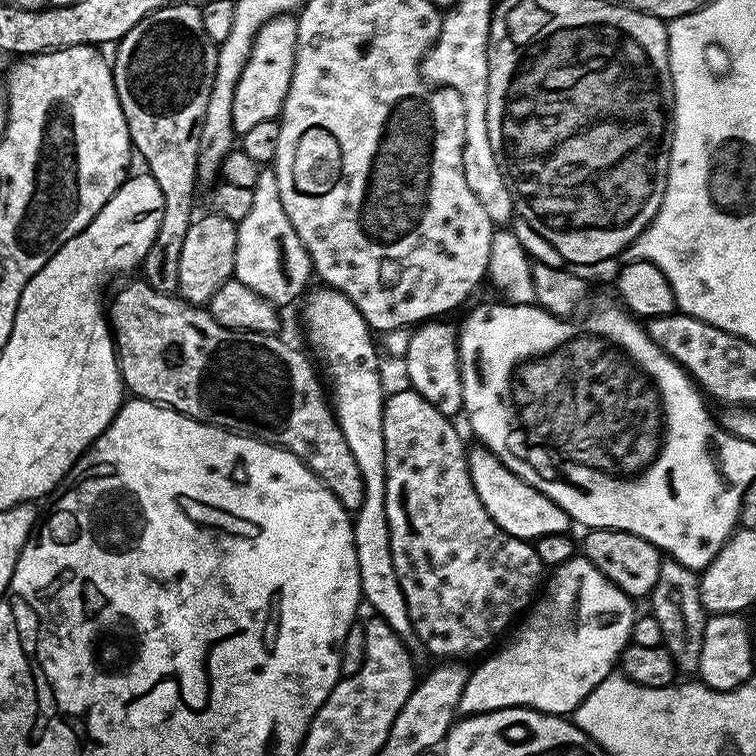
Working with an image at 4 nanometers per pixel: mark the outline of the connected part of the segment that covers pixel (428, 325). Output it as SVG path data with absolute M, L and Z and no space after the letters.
M444 318L426 320L415 329L408 340L408 349L404 352L404 372L408 375L407 383L412 391L422 394L430 406L434 406L442 415L456 418L461 415L464 399L462 398L462 374L458 355L458 328Z

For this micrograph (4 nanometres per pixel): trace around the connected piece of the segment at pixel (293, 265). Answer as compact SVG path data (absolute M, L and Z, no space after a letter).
M261 171L258 182L251 190L250 214L246 214L246 218L239 220L236 226L236 257L232 267L234 278L242 282L242 286L250 286L254 294L262 294L262 298L266 298L271 304L283 306L294 303L296 299L297 303L309 287L308 279L313 279L312 259L306 246L302 246L302 238L298 238L294 226L290 226L286 210L282 210L282 198L278 194L275 171Z

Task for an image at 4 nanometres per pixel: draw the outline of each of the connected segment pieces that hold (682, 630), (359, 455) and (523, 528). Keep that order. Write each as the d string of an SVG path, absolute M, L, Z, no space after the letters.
M665 559L658 570L658 582L654 582L654 590L650 597L650 614L662 626L662 647L674 658L677 673L699 673L702 658L702 638L704 627L708 621L702 602L700 601L700 577L695 571L682 566L676 560Z
M327 286L319 287L313 287L303 297L304 324L328 371L326 384L330 389L330 404L334 409L336 424L342 430L342 438L346 438L346 446L350 446L350 454L362 474L363 502L354 514L352 527L361 597L398 634L400 641L407 646L413 663L422 668L430 660L430 653L410 622L409 608L394 570L393 552L390 550L389 520L386 518L386 442L382 438L386 391L380 381L380 356L372 341L374 332L368 327L366 318L362 318L358 306L354 306L344 292Z
M483 446L468 448L468 469L474 482L474 490L478 498L482 498L482 506L494 518L494 522L506 534L519 540L535 542L546 534L565 534L568 527L573 527L574 521L546 494L542 494L534 486L530 486L518 474L507 468L489 448Z

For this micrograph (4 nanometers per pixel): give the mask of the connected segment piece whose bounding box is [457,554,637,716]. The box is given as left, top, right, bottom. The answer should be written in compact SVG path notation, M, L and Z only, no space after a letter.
M577 554L566 562L557 565L549 582L545 583L541 594L533 603L529 614L520 626L519 624L513 629L513 632L501 643L500 650L495 649L489 653L486 659L476 670L475 668L469 673L466 686L463 688L462 698L459 699L457 711L461 715L476 715L478 713L496 712L498 709L525 707L538 709L539 712L550 713L552 715L569 715L580 705L585 698L592 693L605 678L613 673L616 663L619 661L621 653L631 643L633 622L636 620L637 613L634 610L633 599L626 595L620 588L614 586L612 582L593 563L586 559L582 554Z

